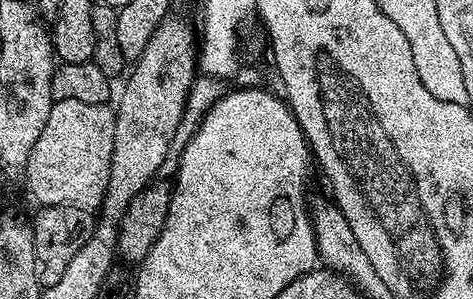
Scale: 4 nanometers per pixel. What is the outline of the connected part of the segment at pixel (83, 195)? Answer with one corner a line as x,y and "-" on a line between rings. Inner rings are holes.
57,100
53,103
50,118
46,118
46,126
42,126
42,134
38,134
34,150
30,150
26,169
28,192
37,200
37,205
74,206
87,212
99,209
106,194
106,186
110,182
110,158
114,154
115,125
116,113
108,104
69,100

